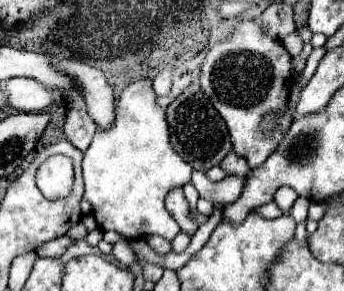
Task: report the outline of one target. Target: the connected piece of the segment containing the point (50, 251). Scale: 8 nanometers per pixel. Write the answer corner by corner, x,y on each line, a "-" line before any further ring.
67,235
58,237
51,241
43,243
36,249
36,253
39,257
53,258
61,256
67,249
67,247
73,242
73,239

